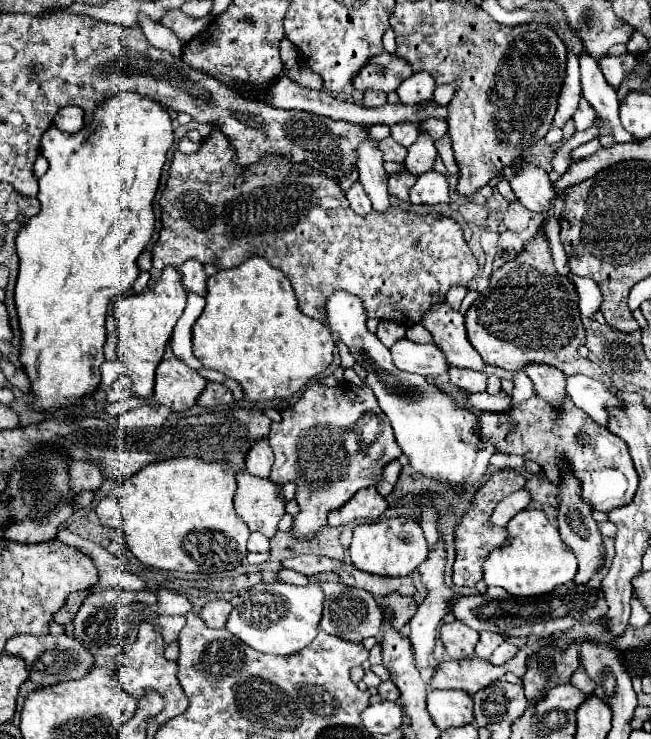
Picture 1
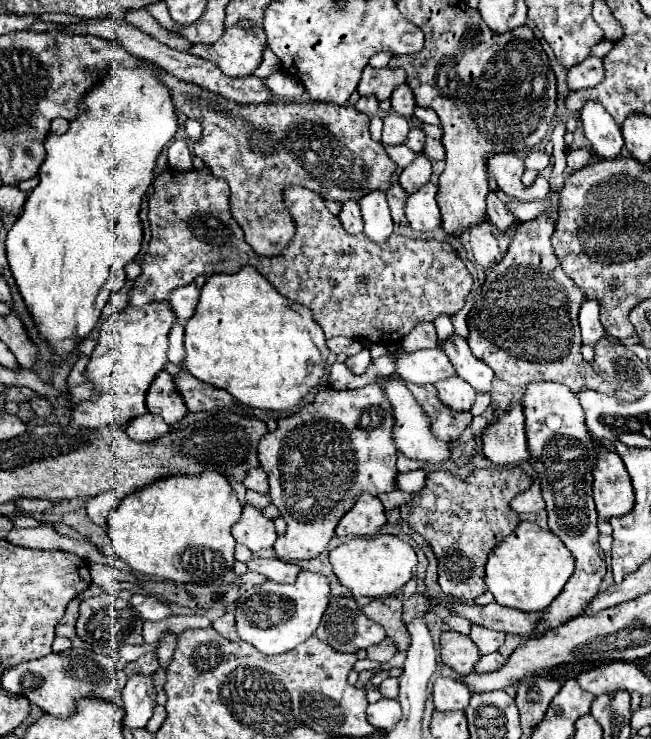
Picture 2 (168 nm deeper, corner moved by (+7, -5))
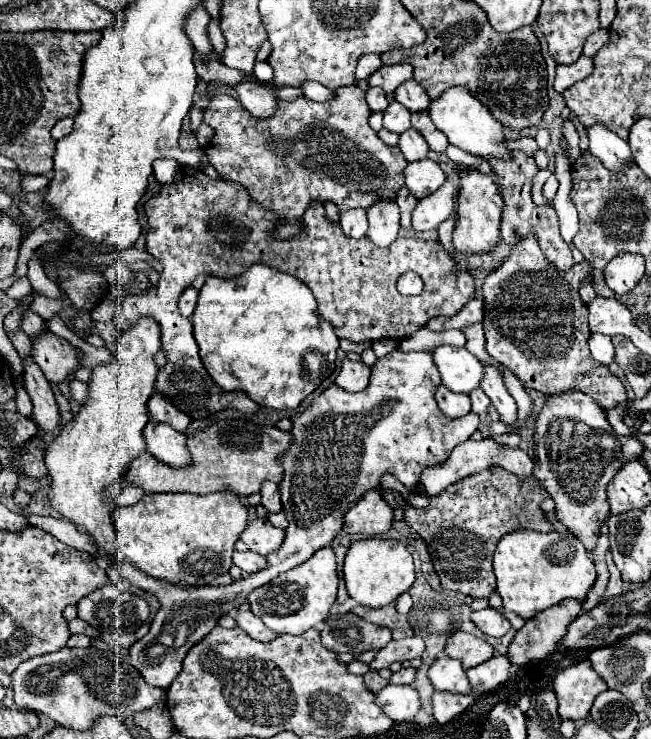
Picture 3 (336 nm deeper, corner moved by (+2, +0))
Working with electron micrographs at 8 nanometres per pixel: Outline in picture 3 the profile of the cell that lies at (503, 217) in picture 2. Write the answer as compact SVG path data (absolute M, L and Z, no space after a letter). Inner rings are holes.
M513 149L511 155L513 155L511 161L503 161L503 159L488 160L493 173L495 173L495 183L501 189L501 195L505 199L505 213L503 213L503 221L501 221L501 237L503 237L503 241L509 247L515 247L523 237L535 235L537 241L539 241L539 247L541 247L543 255L549 259L549 263L553 263L561 271L571 269L571 265L573 265L571 249L559 235L559 221L557 221L555 209L545 207L545 205L535 205L533 199L531 199L531 181L535 177L535 173L539 171L535 159L525 155L519 149Z

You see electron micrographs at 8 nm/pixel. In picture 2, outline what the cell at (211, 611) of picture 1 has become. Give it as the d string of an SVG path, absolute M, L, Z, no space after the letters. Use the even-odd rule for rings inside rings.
M226 612L224 616L216 618L216 620L212 622L212 628L214 628L218 634L222 634L224 638L232 640L232 642L238 642L238 640L240 640L240 638L238 638L238 634L236 634L236 626L234 626L234 614L232 614L232 612Z

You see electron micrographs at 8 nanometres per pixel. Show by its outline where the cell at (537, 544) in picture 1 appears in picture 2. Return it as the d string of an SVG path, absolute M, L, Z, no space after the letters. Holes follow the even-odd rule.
M522 520L516 530L490 552L484 582L498 604L524 612L542 612L560 594L572 572L574 556L562 540L538 524Z

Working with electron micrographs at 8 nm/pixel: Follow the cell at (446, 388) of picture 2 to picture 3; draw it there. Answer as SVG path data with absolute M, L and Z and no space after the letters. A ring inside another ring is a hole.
M441 385L435 393L435 399L437 399L437 405L439 409L443 411L445 417L449 419L457 419L457 417L463 417L471 411L471 401L467 395L457 395L457 393L451 393L445 385Z

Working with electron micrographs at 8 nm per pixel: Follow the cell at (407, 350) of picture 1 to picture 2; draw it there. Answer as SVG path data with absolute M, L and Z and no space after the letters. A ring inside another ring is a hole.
M400 344L388 346L388 354L394 356L396 374L404 382L412 384L434 384L438 380L454 376L454 368L448 356L440 348L420 350L420 352L402 352Z

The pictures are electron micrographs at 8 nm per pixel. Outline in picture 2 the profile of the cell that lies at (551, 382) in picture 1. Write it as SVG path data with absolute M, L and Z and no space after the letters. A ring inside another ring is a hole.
M540 382L528 384L524 398L524 416L526 416L526 440L532 452L534 474L542 480L542 496L546 500L548 526L572 550L576 558L574 574L570 576L564 592L544 610L536 634L558 628L570 618L584 612L590 598L598 592L602 576L606 574L604 554L598 546L598 516L592 502L592 468L596 464L594 436L590 436L584 424L584 412L578 402L578 396L570 392L564 384Z

